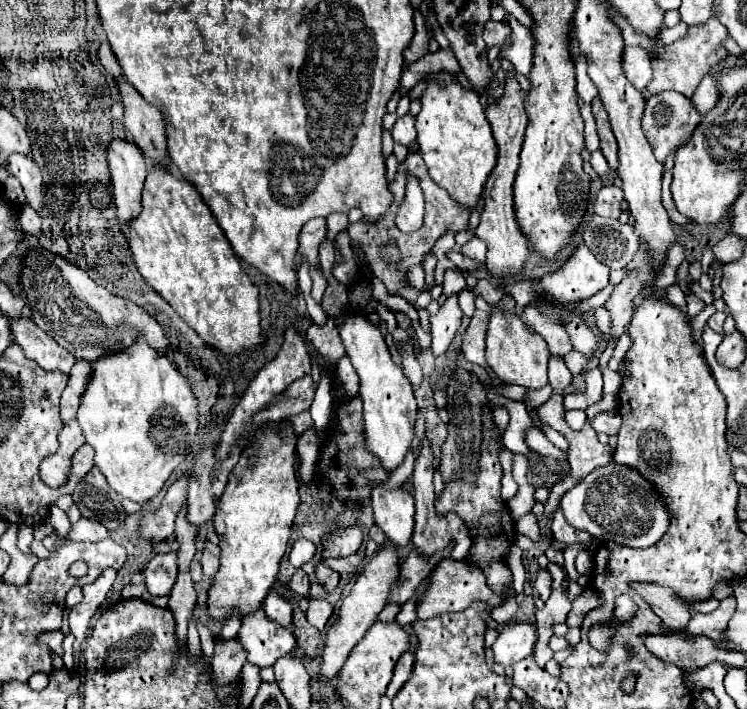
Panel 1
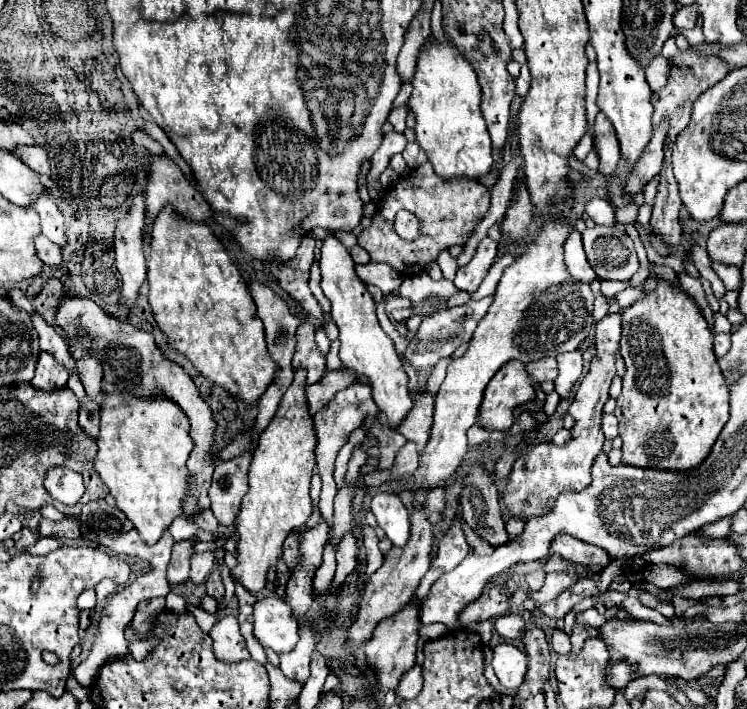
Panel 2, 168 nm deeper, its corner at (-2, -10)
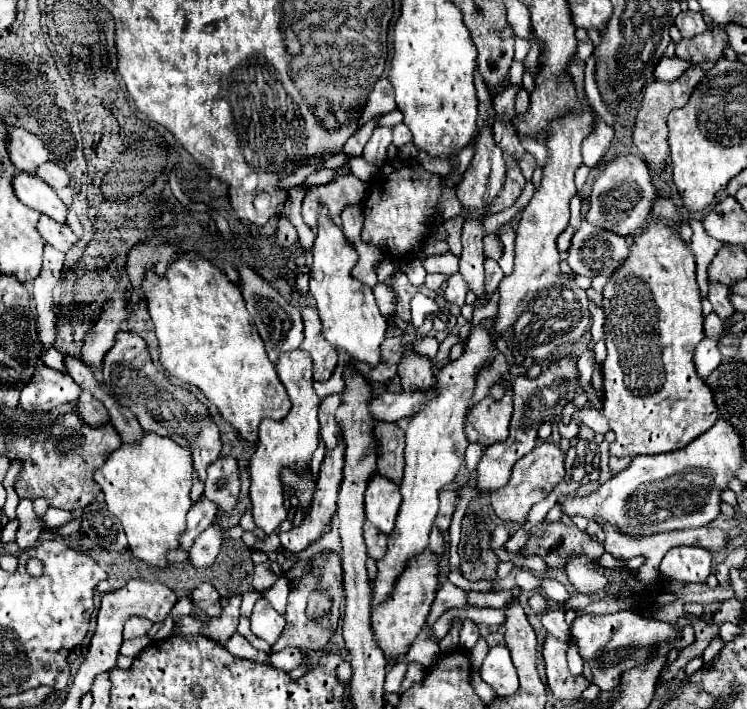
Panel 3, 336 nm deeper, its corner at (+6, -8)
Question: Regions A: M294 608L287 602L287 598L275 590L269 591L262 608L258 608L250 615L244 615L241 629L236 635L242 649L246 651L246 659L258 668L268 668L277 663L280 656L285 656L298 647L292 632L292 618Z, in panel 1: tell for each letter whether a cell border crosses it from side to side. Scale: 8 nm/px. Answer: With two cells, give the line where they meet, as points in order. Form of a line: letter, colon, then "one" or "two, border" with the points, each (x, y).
A: two, border (262, 607), (270, 619), (291, 627)

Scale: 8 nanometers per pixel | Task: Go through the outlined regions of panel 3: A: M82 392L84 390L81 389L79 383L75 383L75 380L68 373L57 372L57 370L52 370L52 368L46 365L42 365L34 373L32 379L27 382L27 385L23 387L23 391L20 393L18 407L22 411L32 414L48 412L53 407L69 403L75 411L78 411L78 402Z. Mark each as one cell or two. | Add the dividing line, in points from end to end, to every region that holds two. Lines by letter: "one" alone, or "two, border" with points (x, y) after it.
A: one

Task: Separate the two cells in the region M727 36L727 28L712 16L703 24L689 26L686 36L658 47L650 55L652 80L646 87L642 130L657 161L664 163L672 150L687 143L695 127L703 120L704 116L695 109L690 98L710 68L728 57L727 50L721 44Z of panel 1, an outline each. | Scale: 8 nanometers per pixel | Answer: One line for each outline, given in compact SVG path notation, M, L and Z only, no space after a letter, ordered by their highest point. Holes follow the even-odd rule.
M712 16L703 24L689 26L687 34L672 44L658 47L650 55L652 64L652 80L646 87L646 96L665 91L674 91L690 99L701 79L713 68L728 57L722 42L727 38L727 28L716 17Z
M665 91L647 96L642 116L642 130L651 145L655 159L664 163L665 158L672 150L688 142L693 130L701 123L703 118L704 116L701 116L693 106L693 103L691 103L691 99L687 99L677 92Z

